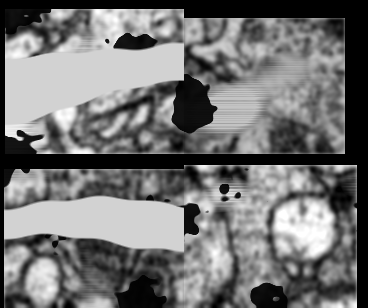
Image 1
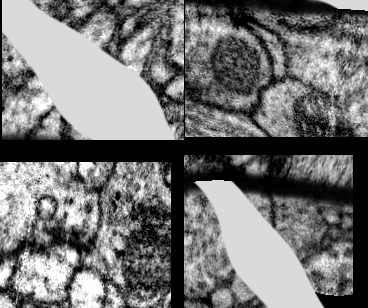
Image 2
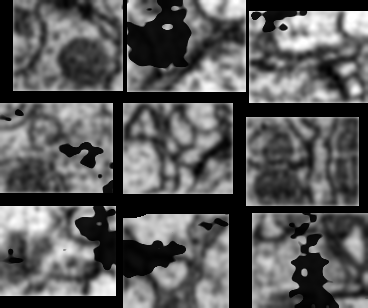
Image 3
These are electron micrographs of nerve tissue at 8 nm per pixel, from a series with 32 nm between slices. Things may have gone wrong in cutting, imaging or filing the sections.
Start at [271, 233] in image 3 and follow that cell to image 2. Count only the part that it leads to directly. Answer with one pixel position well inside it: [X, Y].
[115, 307]

